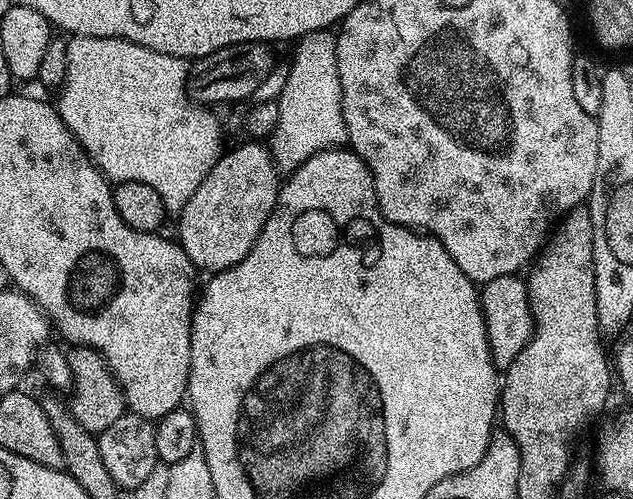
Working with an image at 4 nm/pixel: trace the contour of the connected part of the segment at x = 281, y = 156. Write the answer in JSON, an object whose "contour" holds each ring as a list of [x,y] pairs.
{"contour":[[[331,30],[315,31],[314,33],[306,33],[302,38],[295,40],[294,47],[296,52],[293,53],[292,59],[288,63],[288,76],[286,77],[286,85],[282,89],[280,98],[278,100],[280,108],[278,109],[278,125],[272,131],[270,136],[270,150],[272,152],[272,160],[276,163],[277,168],[281,172],[291,173],[300,167],[310,157],[314,157],[323,151],[330,151],[333,147],[339,147],[348,138],[346,133],[346,125],[342,117],[342,85],[338,81],[338,53],[336,52],[336,37]]]}

